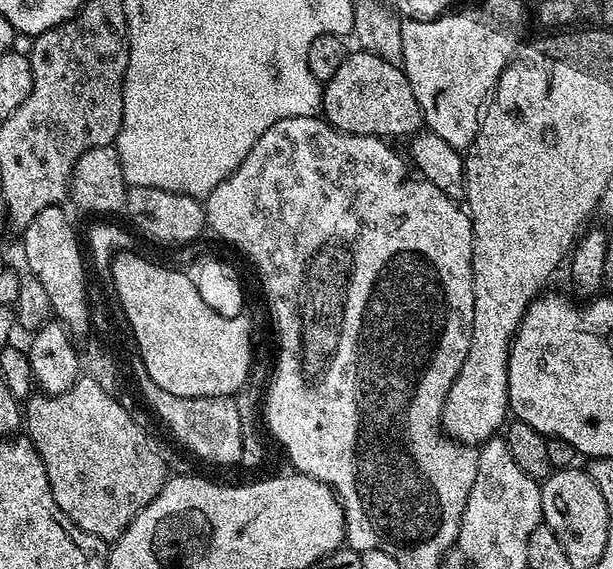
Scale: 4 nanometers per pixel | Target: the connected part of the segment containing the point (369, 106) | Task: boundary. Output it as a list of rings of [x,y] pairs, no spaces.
[[[360,48],[350,51],[333,78],[324,83],[321,112],[328,124],[353,136],[409,138],[424,125],[420,104],[402,67]]]

